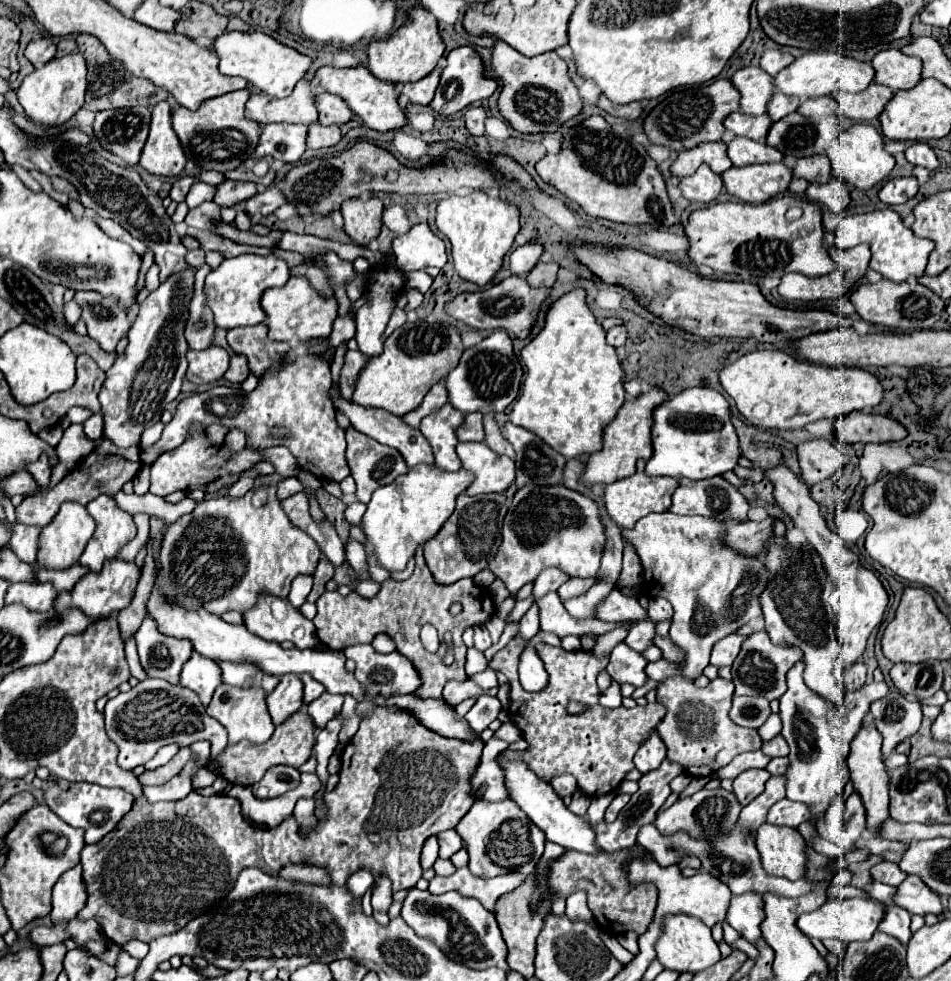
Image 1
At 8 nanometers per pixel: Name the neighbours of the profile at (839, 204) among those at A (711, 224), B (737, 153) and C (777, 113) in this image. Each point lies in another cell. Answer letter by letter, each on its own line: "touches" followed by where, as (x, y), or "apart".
A: touches (813, 202)
B: apart
C: apart

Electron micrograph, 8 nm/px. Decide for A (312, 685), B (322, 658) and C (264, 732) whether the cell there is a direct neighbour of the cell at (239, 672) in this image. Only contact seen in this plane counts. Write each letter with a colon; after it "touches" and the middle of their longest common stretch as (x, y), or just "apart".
A: apart
B: touches (250, 663)
C: touches (246, 688)

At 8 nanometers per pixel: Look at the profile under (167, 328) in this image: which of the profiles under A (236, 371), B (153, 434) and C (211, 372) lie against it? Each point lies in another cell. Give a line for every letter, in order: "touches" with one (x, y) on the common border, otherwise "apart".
A: apart
B: touches (144, 429)
C: touches (187, 363)

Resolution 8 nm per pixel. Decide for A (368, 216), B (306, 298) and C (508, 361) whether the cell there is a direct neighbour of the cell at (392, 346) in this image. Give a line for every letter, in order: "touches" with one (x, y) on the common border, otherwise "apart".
A: apart
B: apart
C: touches (455, 367)

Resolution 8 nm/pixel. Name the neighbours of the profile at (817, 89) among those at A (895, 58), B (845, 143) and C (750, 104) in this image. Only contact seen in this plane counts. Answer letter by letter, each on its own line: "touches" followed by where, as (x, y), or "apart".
A: touches (874, 70)
B: apart
C: touches (774, 84)

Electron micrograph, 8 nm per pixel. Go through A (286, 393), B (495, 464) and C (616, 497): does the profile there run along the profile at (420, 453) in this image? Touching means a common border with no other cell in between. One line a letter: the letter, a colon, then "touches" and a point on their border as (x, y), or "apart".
A: touches (330, 397)
B: apart
C: apart

